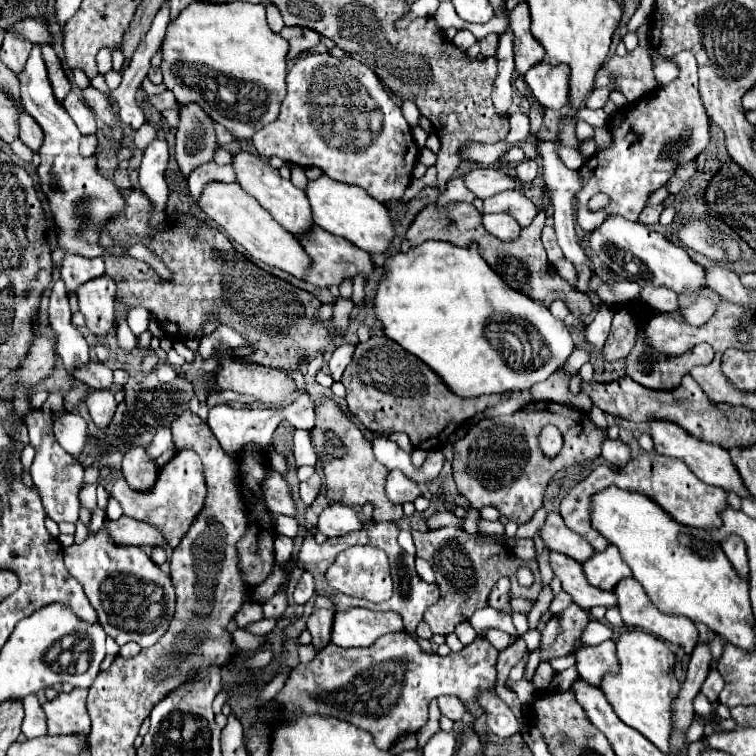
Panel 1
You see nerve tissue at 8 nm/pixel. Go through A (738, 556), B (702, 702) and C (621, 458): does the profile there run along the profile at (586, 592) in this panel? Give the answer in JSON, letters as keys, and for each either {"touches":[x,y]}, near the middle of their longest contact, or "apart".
{"A":"apart","B":"apart","C":"apart"}

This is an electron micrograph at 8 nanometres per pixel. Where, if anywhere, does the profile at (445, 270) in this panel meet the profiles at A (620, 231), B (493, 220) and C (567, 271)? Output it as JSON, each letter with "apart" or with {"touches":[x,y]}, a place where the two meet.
{"A":"apart","B":"apart","C":"apart"}

